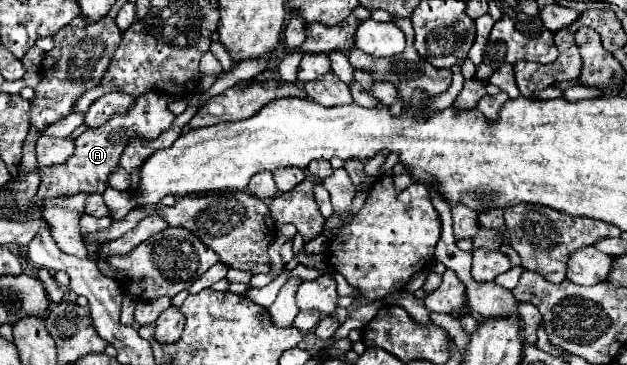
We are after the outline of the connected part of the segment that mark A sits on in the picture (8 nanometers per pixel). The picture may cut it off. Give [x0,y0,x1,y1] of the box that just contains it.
[38,93,174,199]

